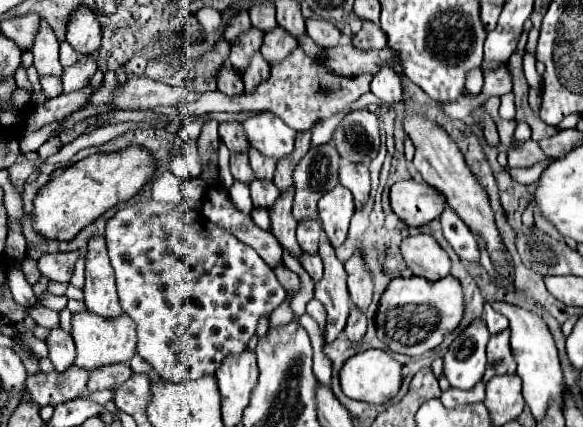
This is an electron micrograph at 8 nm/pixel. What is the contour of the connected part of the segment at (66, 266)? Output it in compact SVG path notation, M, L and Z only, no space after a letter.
M83 251L75 253L49 253L39 259L39 271L41 275L49 277L51 281L63 281L67 283L71 279L71 273L75 269L75 261L85 255Z

